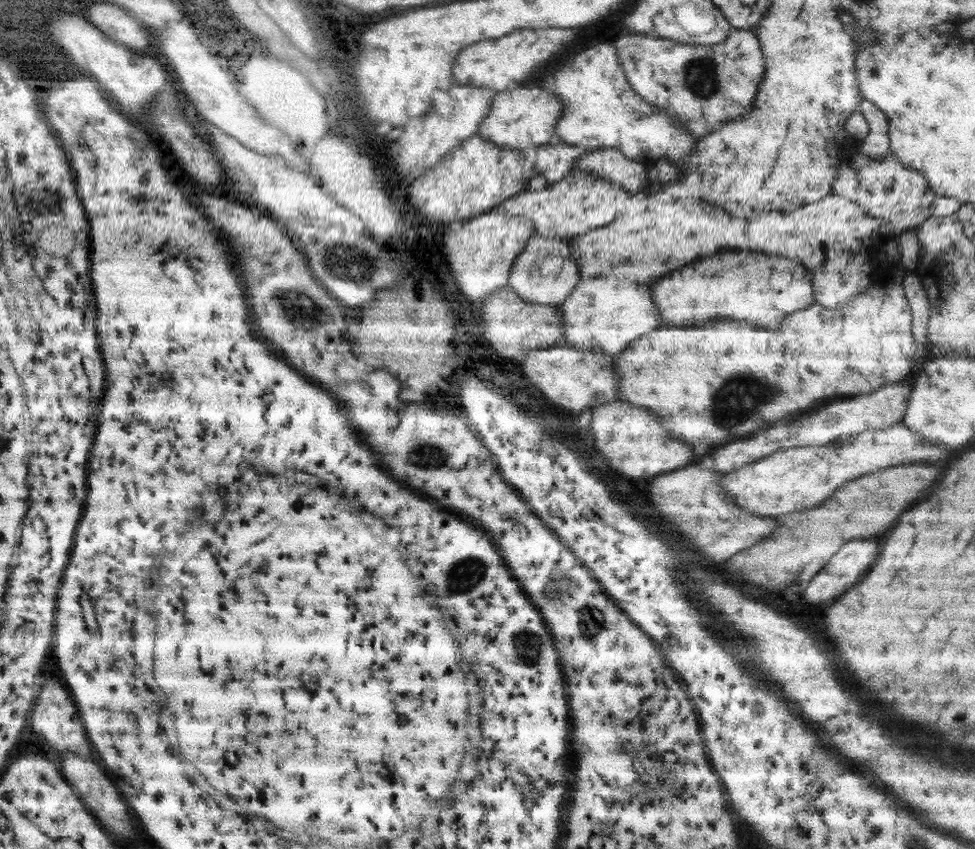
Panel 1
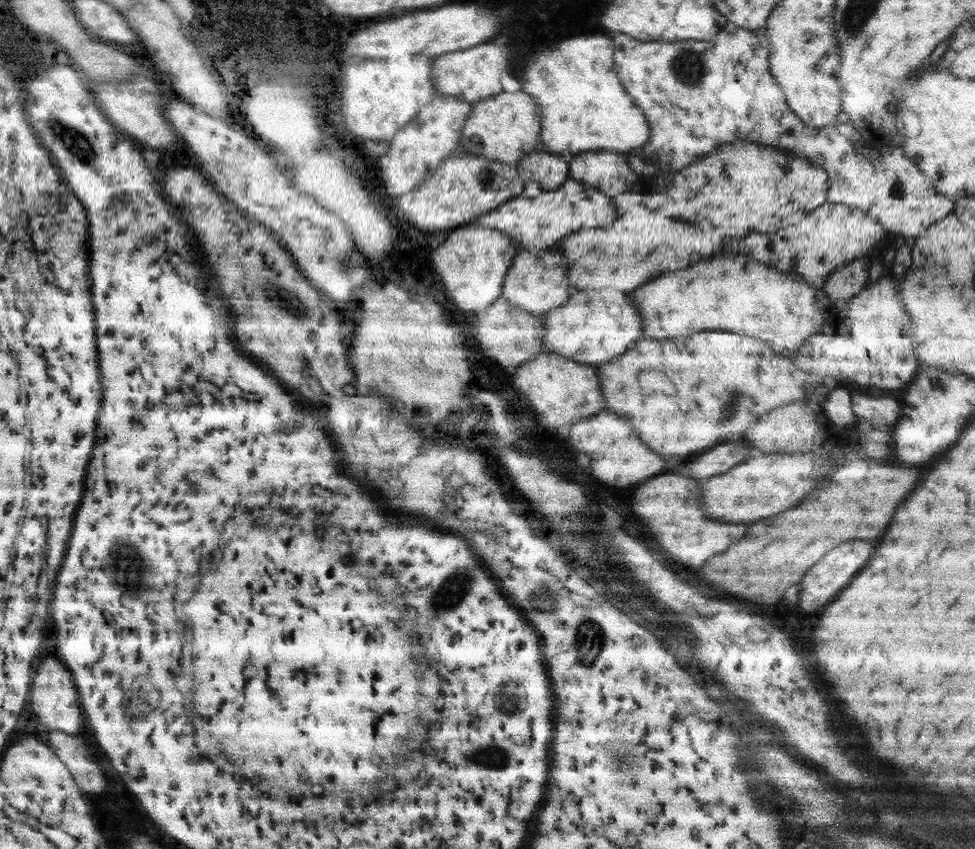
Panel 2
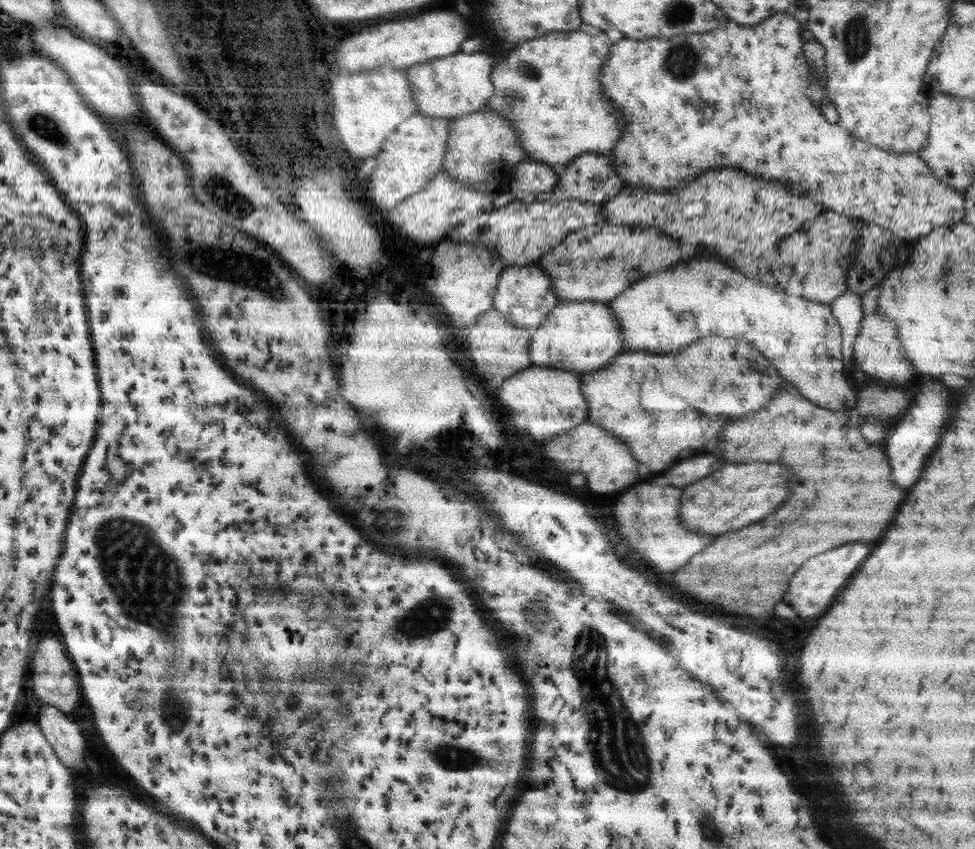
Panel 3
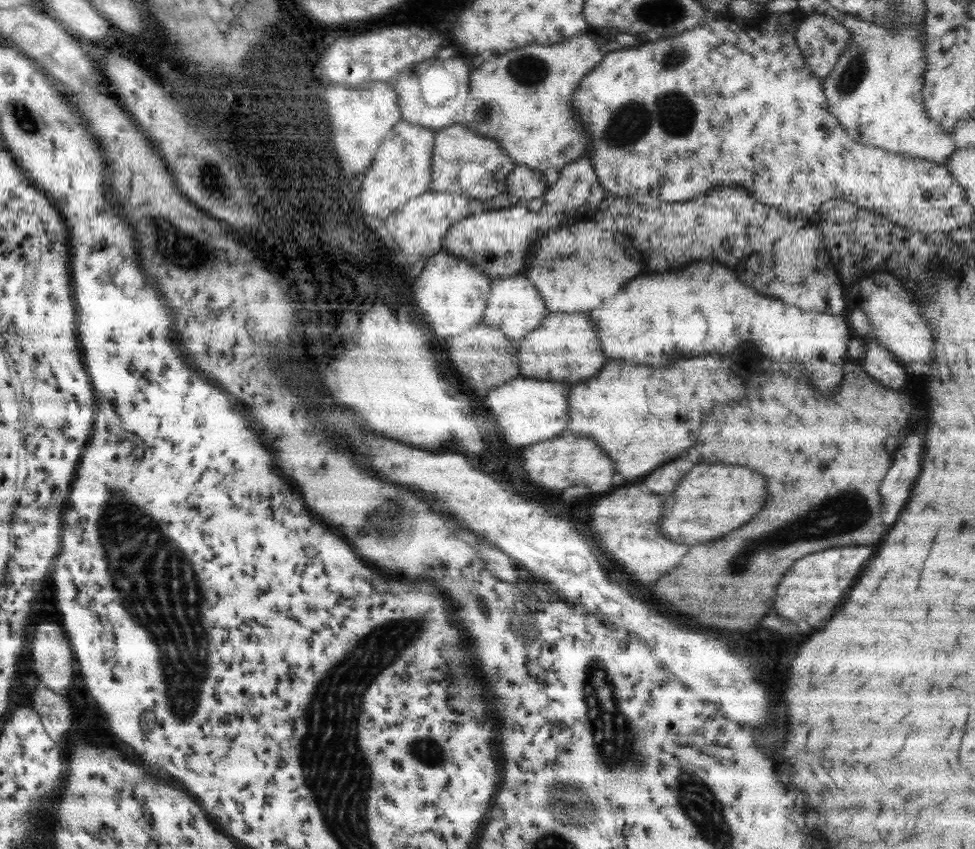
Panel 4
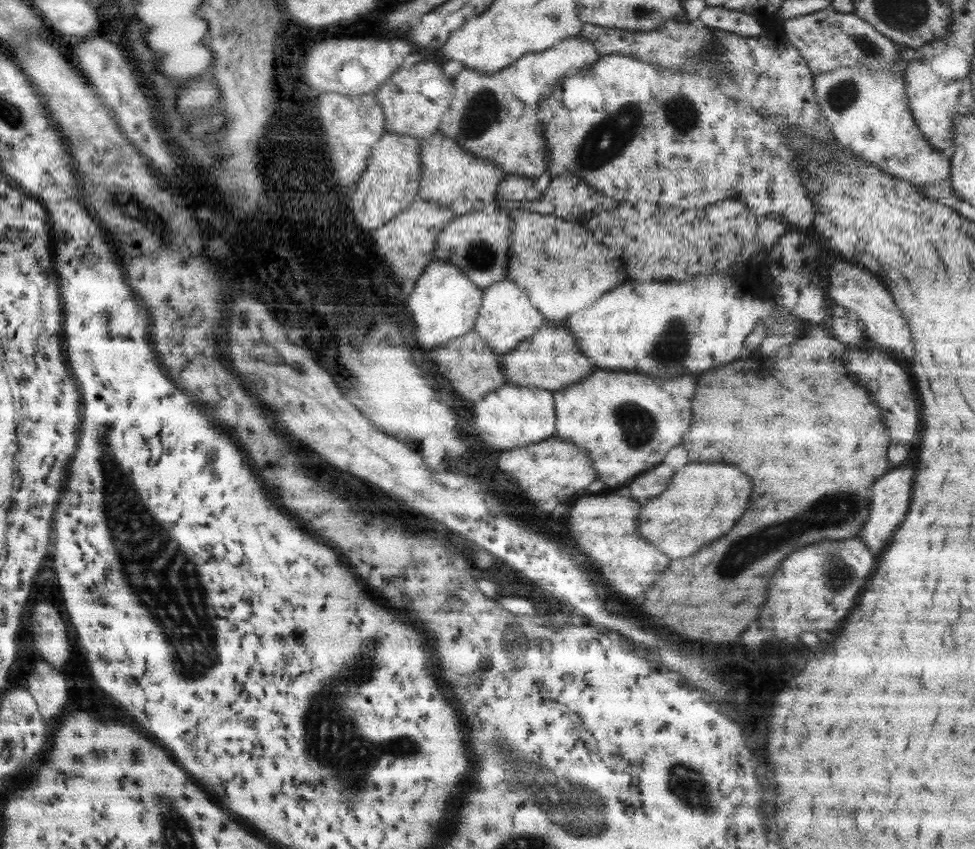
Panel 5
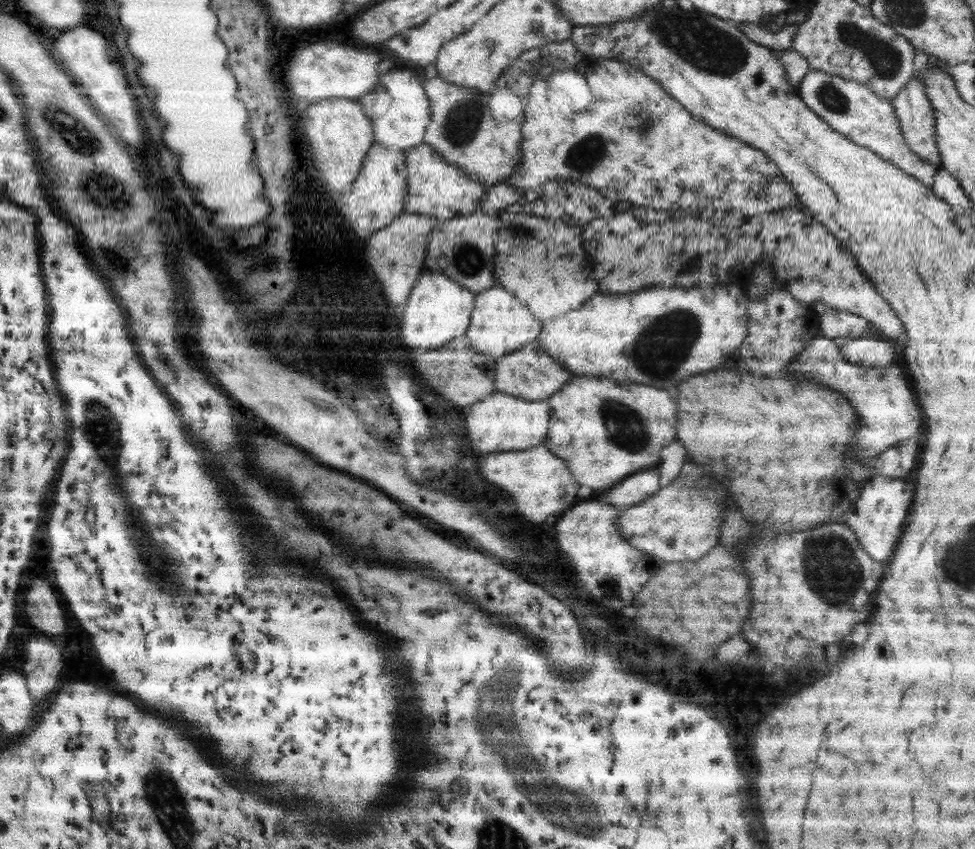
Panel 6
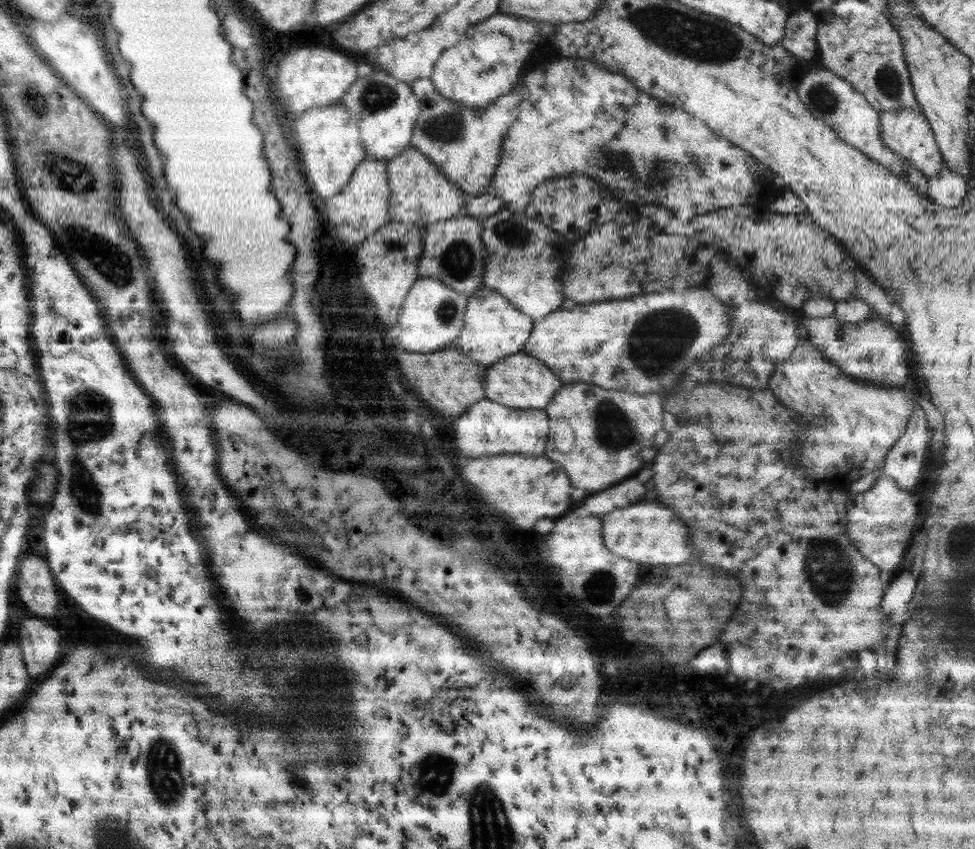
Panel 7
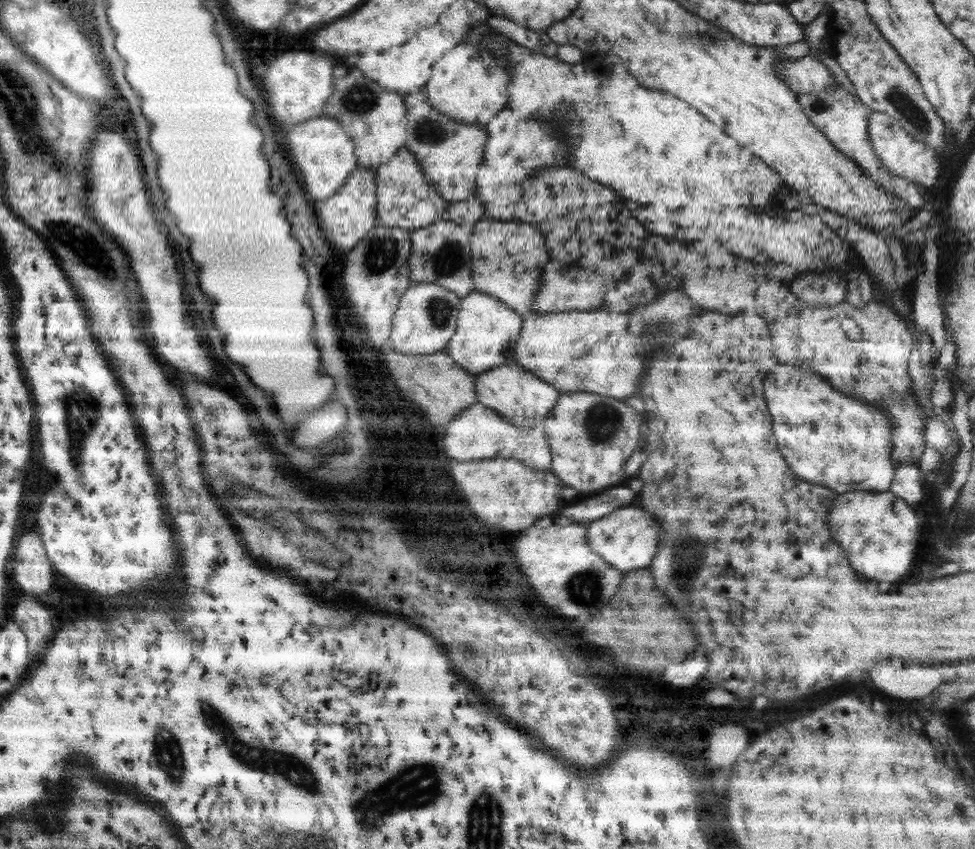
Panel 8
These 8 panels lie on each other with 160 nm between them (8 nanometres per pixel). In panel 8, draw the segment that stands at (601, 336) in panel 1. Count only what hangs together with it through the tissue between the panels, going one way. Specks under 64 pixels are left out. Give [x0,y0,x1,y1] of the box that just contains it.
[475,360,559,427]

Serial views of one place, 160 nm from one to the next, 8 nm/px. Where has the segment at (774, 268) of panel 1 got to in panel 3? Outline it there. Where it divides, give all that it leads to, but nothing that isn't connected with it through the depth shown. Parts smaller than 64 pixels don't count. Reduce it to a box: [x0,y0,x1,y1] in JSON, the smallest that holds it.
[606,256,856,411]

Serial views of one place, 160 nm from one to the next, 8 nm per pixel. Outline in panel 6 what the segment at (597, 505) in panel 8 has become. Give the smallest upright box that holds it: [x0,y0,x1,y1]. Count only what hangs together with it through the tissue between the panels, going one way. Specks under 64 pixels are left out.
[605,469,659,511]

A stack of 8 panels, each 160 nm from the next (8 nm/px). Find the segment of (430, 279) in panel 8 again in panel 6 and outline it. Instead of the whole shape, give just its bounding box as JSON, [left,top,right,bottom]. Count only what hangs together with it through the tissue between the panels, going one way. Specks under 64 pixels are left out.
[424,211,498,295]

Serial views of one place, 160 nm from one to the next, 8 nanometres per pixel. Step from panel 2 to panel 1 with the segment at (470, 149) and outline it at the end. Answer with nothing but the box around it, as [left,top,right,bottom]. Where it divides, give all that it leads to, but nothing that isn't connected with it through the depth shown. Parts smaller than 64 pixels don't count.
[477,86,562,151]

